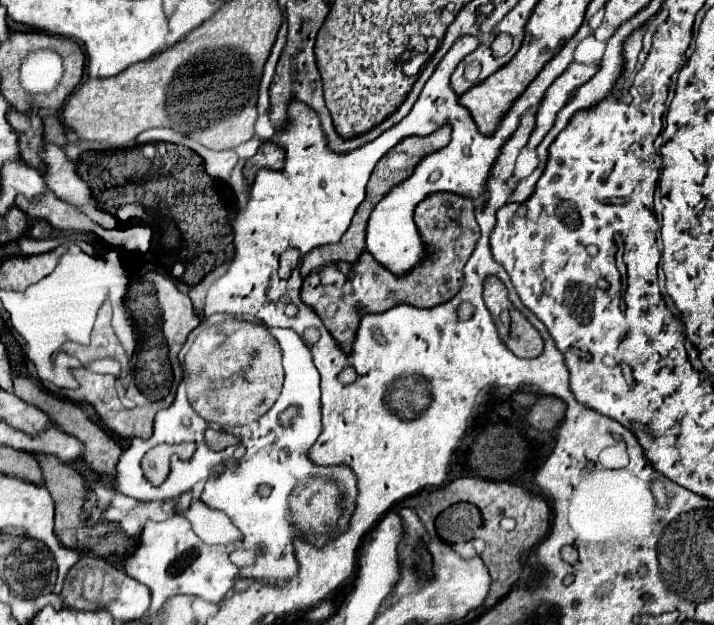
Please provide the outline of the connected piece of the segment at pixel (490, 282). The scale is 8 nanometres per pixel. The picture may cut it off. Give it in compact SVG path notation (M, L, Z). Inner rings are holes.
M491 275L483 283L483 299L493 317L501 341L517 357L537 357L543 351L539 331L513 307L507 297L507 287L499 277Z

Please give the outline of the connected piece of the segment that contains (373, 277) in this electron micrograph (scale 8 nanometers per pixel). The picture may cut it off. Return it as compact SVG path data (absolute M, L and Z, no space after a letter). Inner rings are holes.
M435 193L435 195L427 197L415 209L415 223L419 227L423 241L429 245L429 251L431 251L431 255L425 263L421 263L411 273L397 277L397 275L389 273L387 269L383 269L383 265L377 263L371 253L363 253L359 257L359 261L355 265L351 265L353 277L351 277L351 273L345 273L347 283L341 289L323 287L319 275L311 273L303 281L301 301L319 315L319 319L323 321L327 331L333 335L337 345L343 349L343 353L349 355L363 315L383 313L399 303L429 309L429 307L449 301L461 289L461 285L463 285L461 269L465 267L465 263L467 263L469 255L473 253L473 247L479 239L479 225L475 221L473 211L475 211L475 207L473 207L471 199L465 199L465 197L459 197L453 193Z

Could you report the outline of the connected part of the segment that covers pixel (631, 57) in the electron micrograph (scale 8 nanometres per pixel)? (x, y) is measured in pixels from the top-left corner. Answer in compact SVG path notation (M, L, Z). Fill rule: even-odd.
M645 26L639 28L639 31L635 31L629 39L626 39L623 49L625 63L634 63L636 68L640 67L638 55L643 48L644 34Z

